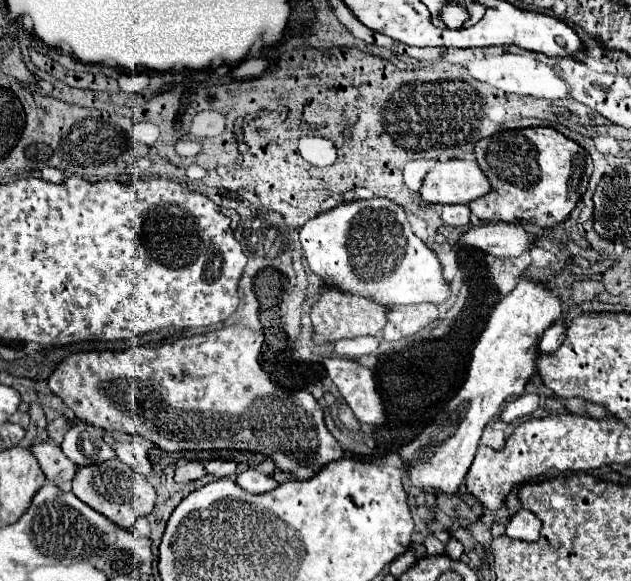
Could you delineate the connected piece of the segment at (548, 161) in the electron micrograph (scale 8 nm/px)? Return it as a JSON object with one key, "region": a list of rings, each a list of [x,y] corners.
{"region":[[[549,126],[505,130],[483,138],[475,144],[475,154],[491,182],[491,192],[469,204],[483,222],[529,222],[539,228],[553,228],[581,200],[593,172],[589,152]]]}

